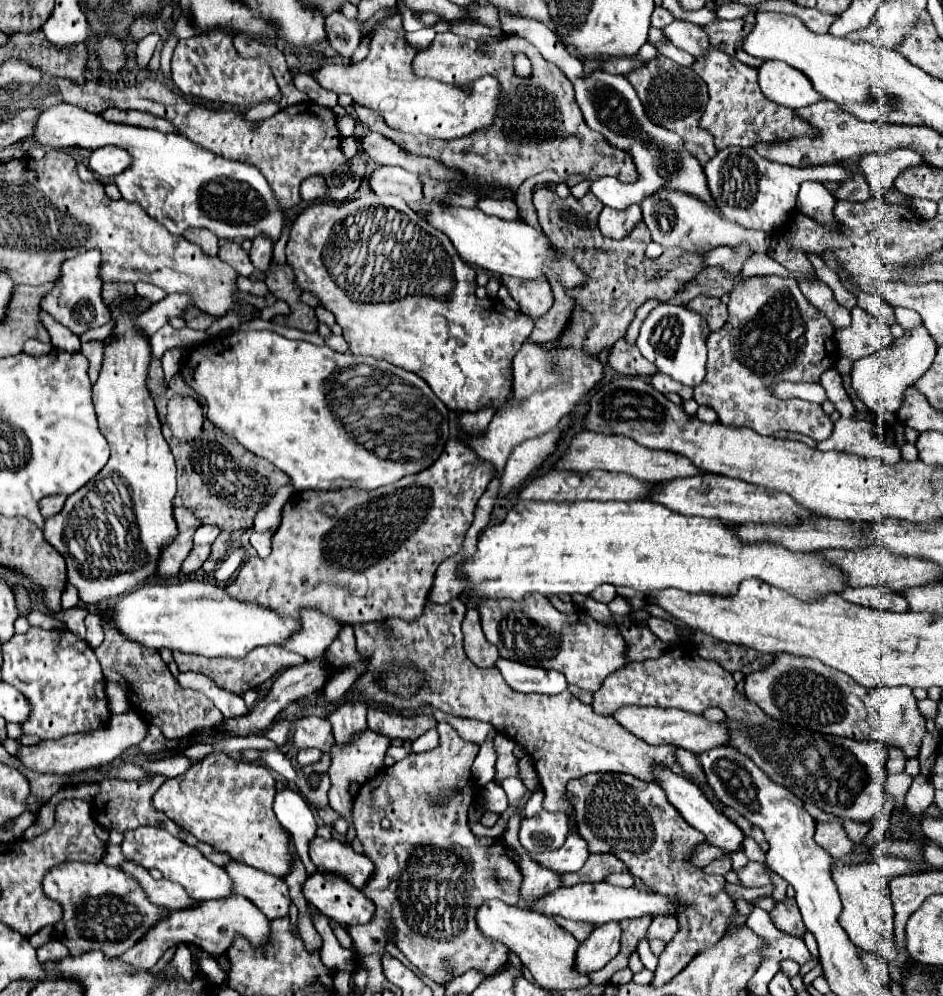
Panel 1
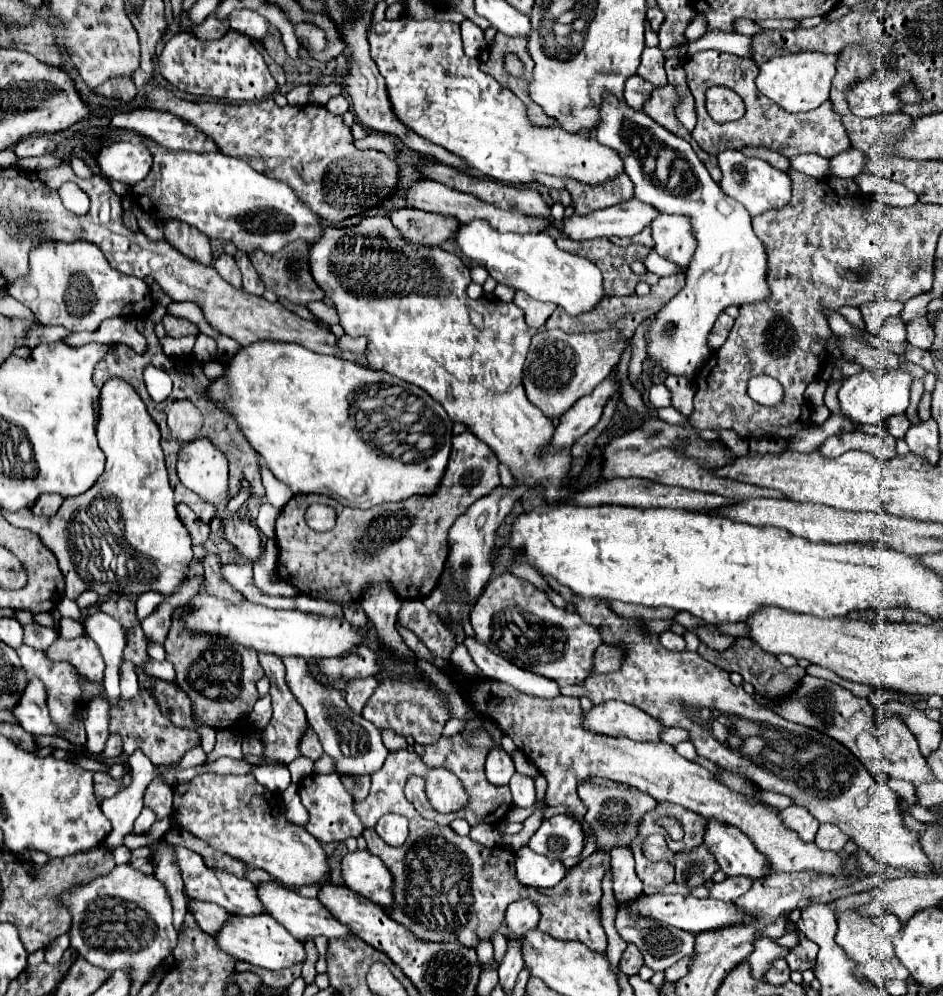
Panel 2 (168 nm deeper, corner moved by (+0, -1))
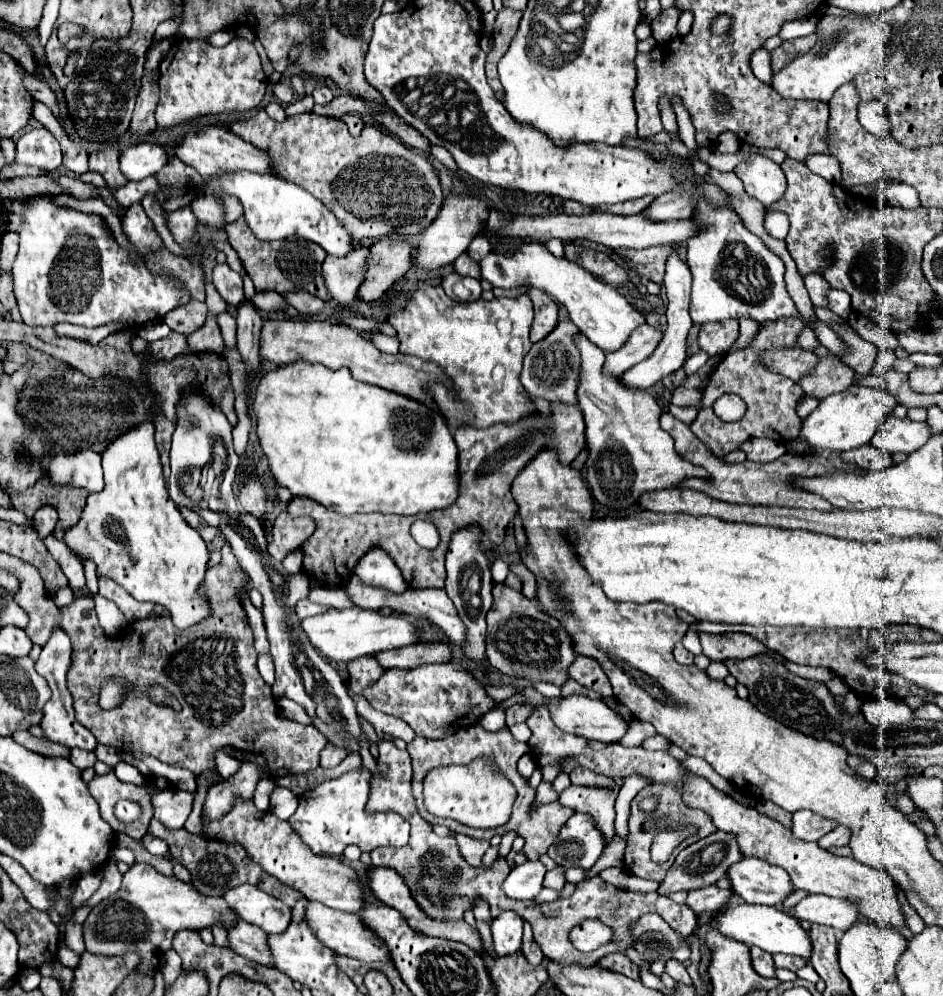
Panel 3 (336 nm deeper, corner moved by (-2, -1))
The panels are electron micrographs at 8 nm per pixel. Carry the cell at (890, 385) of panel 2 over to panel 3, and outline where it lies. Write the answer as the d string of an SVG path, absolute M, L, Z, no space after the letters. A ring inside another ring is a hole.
M852 384L844 392L830 394L828 398L820 400L820 406L802 422L800 436L806 438L816 450L830 448L830 450L842 452L842 450L858 448L872 440L872 434L878 430L880 422L884 422L884 418L892 414L896 406L898 406L896 398L888 394L884 388Z

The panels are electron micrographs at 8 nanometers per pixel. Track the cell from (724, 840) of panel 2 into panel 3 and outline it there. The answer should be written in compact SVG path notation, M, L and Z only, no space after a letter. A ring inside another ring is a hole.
M744 856L732 864L728 878L736 894L748 904L778 906L792 892L788 872L756 856Z

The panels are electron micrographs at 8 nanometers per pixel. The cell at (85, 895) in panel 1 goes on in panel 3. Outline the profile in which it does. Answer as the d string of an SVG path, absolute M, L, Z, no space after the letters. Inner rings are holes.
M134 864L122 880L122 886L112 898L96 904L82 924L86 950L100 956L138 954L140 964L136 970L154 978L162 956L172 948L172 938L178 930L202 930L222 920L224 926L232 926L238 914L228 908L222 898L206 898L194 886L160 874L150 864Z

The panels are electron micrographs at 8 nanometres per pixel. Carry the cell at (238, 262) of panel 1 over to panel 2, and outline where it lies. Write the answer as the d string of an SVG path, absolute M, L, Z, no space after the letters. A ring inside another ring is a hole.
M222 254L222 256L214 262L214 268L218 270L218 274L220 274L228 284L232 284L234 288L242 288L242 276L240 276L240 270L238 270L238 266L236 266L236 262L234 262L232 256Z

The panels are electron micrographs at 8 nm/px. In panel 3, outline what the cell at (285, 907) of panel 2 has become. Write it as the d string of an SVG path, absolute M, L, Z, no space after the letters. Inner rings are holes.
M310 900L306 904L306 922L312 930L312 934L318 936L318 940L328 946L330 950L334 950L336 954L346 954L352 958L358 958L362 962L374 962L374 960L390 960L388 956L388 948L362 924L362 920L356 914L344 914L344 912L336 912L328 906L324 906L322 902Z

